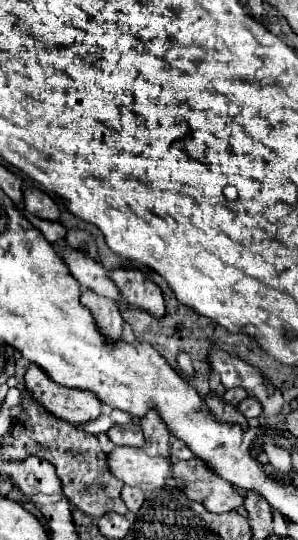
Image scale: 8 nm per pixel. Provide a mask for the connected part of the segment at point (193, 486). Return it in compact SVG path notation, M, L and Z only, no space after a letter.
M198 458L176 460L172 476L176 486L184 490L192 502L200 502L208 512L222 514L242 506L242 496L236 488L208 470L208 466Z

